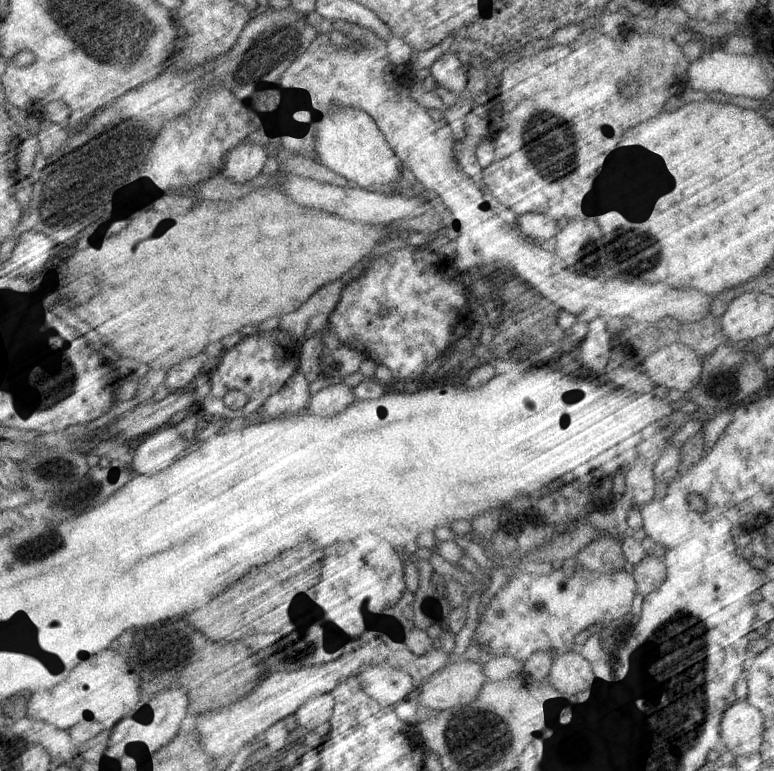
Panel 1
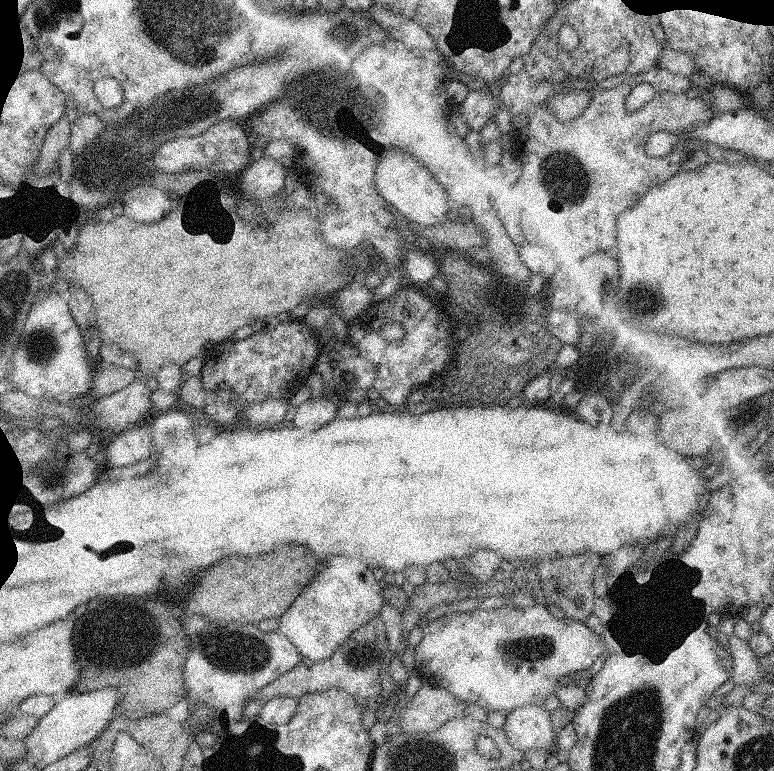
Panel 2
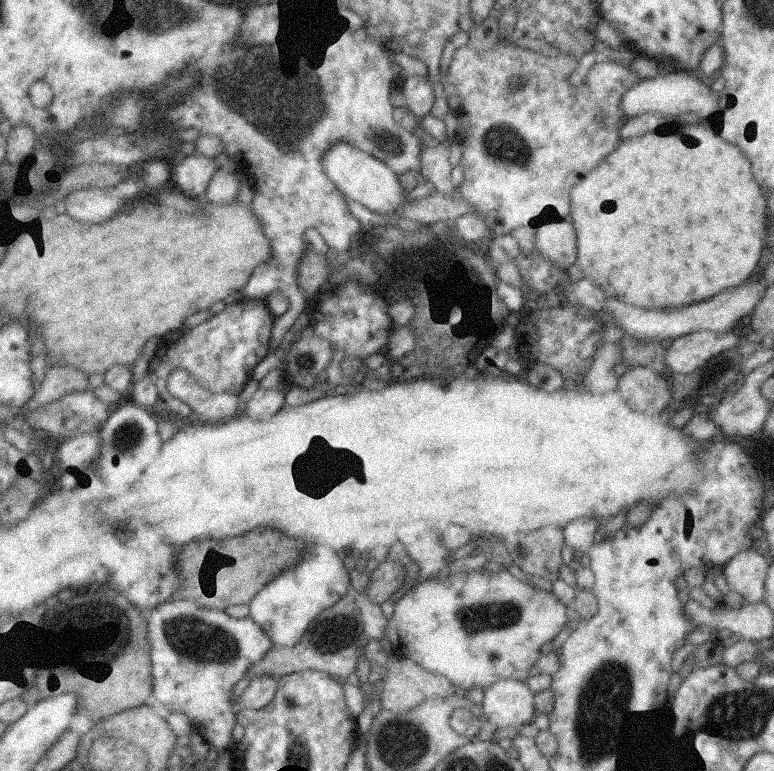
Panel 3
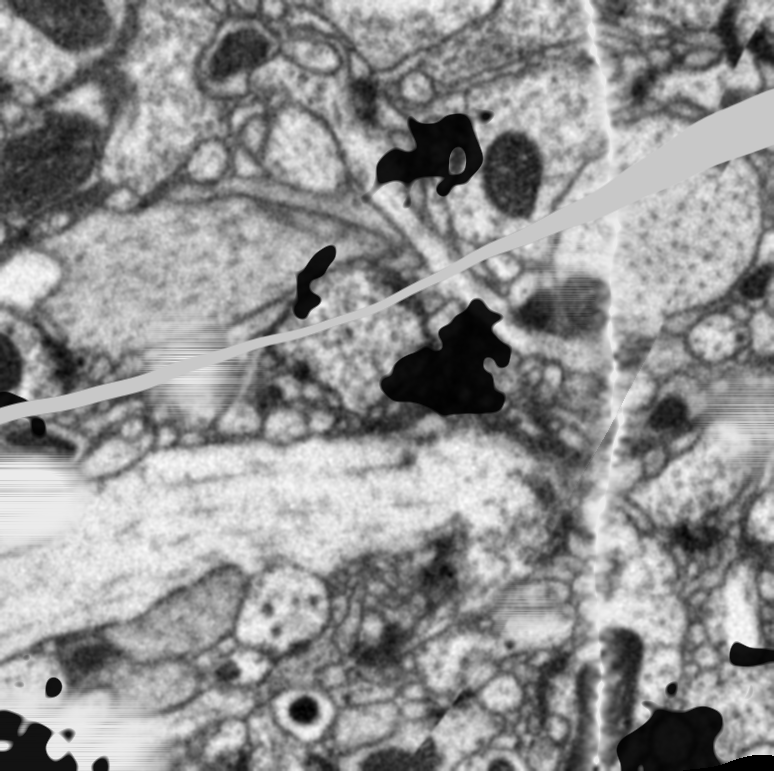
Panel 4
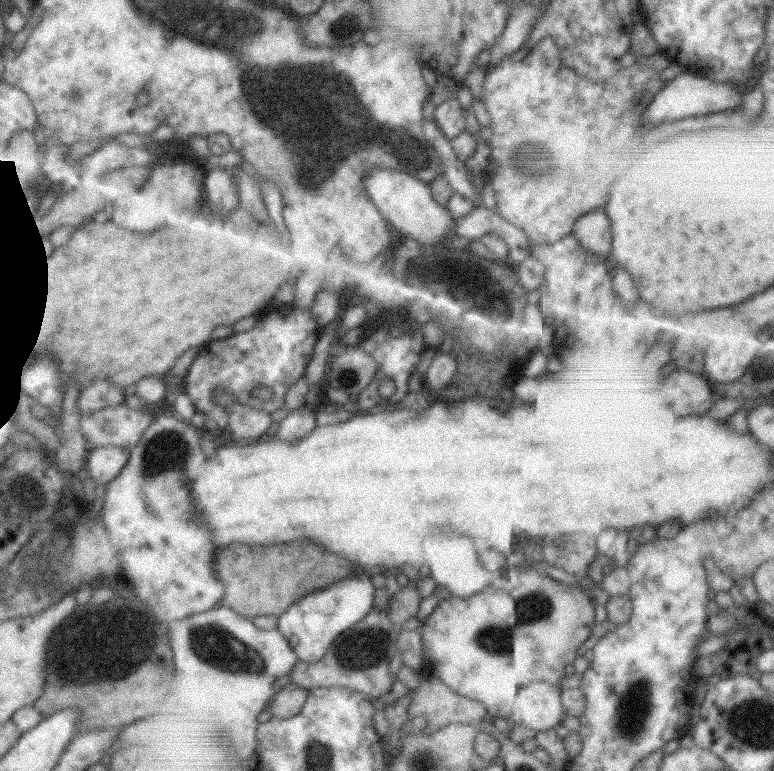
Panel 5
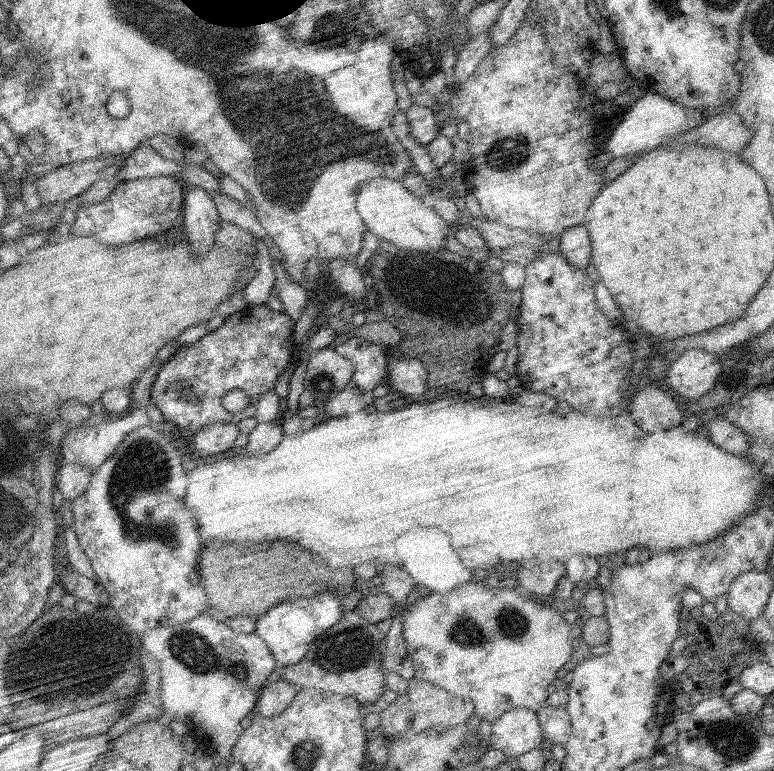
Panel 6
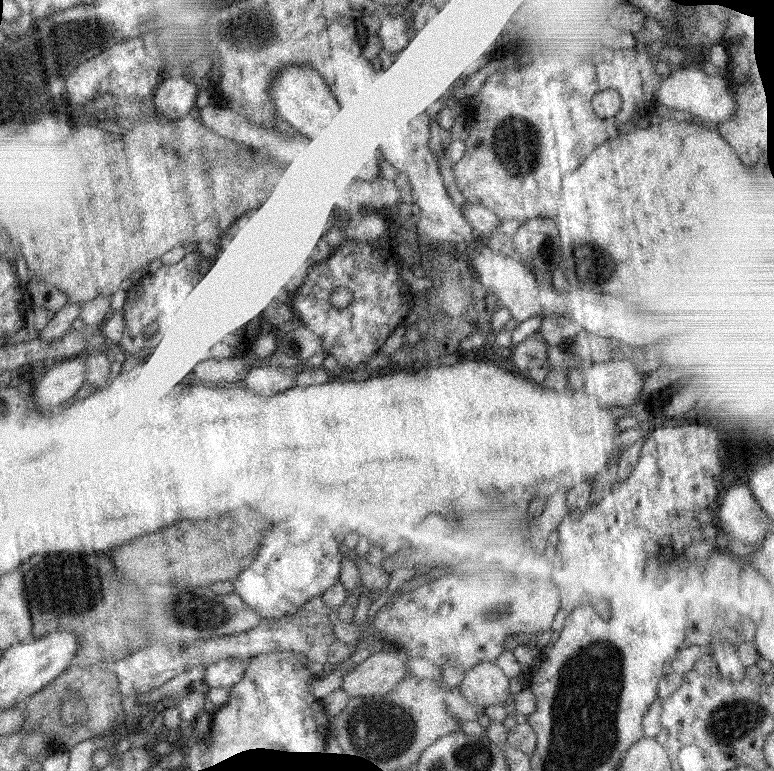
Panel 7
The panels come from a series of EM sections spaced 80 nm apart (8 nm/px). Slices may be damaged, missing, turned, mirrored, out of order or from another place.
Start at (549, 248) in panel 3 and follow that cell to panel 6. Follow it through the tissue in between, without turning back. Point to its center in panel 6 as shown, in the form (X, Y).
(575, 245)

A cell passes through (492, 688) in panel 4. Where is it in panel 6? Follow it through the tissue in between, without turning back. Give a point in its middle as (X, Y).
(518, 731)

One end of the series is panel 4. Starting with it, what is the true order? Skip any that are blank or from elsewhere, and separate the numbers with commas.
4, 1, 7, 2, 3, 5, 6

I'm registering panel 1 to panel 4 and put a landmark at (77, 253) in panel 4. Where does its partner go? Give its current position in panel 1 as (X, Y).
(125, 260)

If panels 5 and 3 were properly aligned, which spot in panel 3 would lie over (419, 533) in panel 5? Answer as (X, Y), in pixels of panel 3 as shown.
(389, 513)

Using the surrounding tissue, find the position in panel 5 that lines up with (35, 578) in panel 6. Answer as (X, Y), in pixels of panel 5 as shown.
(60, 565)

